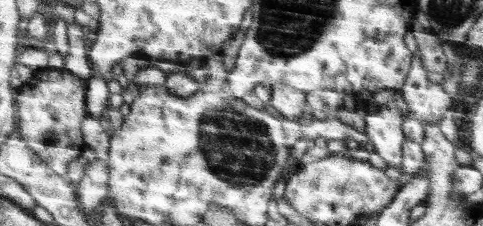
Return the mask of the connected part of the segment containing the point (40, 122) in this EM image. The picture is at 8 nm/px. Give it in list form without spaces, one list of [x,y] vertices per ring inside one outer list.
[[[42,69],[36,71],[33,79],[25,83],[17,93],[17,103],[19,110],[19,131],[26,139],[31,149],[35,150],[45,163],[49,164],[59,175],[69,178],[71,163],[75,159],[81,158],[83,150],[88,149],[83,135],[83,123],[89,117],[88,108],[90,81],[77,76],[74,72],[63,69]]]

